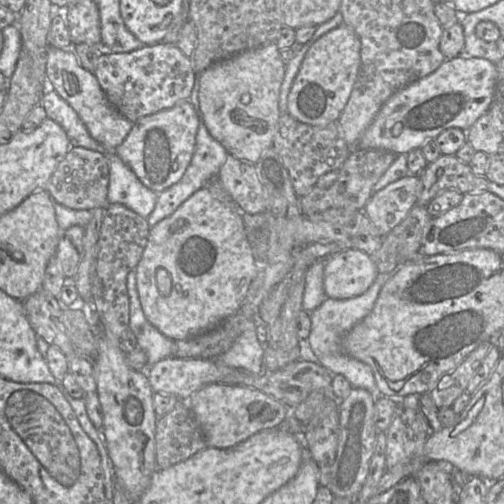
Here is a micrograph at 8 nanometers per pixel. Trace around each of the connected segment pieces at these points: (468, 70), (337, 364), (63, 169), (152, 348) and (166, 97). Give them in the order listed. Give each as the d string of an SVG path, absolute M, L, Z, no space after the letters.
M459 55L457 57L451 59L445 59L445 61L431 74L407 85L406 87L400 89L399 91L395 92L390 98L383 104L377 115L375 116L372 123L368 126L368 128L364 131L362 136L358 141L358 148L360 149L382 149L393 152L395 154L406 153L408 154L410 151L414 149L421 148L424 143L429 140L436 139L436 137L442 133L444 130L448 128L457 127L464 131L466 131L466 141L467 141L467 130L475 123L475 121L487 111L489 108L496 86L496 64L483 58L476 58L476 57L469 57L466 55Z
M380 273L373 284L362 295L350 299L326 298L323 303L310 312L311 331L306 340L312 352L318 358L319 364L332 375L343 375L354 388L362 388L370 392L375 398L381 397L376 385L372 368L345 353L342 343L346 334L373 309L381 288L392 273Z
M71 147L46 184L46 190L59 204L74 210L94 210L108 204L110 171L108 155L83 147Z
M136 269L127 275L127 291L129 296L129 328L134 333L138 346L147 355L147 364L141 372L148 373L158 361L173 356L175 340L163 335L145 318L136 287Z
M164 43L144 45L129 53L101 52L94 74L108 101L132 123L189 100L196 76L191 58L185 56L176 45Z

